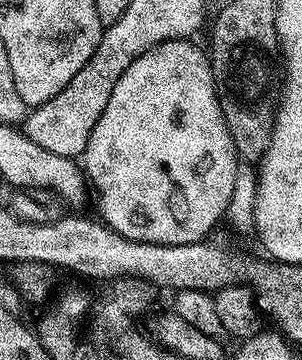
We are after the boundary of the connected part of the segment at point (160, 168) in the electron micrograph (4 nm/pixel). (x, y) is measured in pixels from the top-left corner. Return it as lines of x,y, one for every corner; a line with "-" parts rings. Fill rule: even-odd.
169,39
131,61
123,77
115,81
107,109
103,109
99,125
91,129
83,170
101,197
100,218
112,231
144,243
187,245
202,242
208,236
205,234
224,220
238,162
239,152
221,112
217,84
213,82
210,56
189,39

